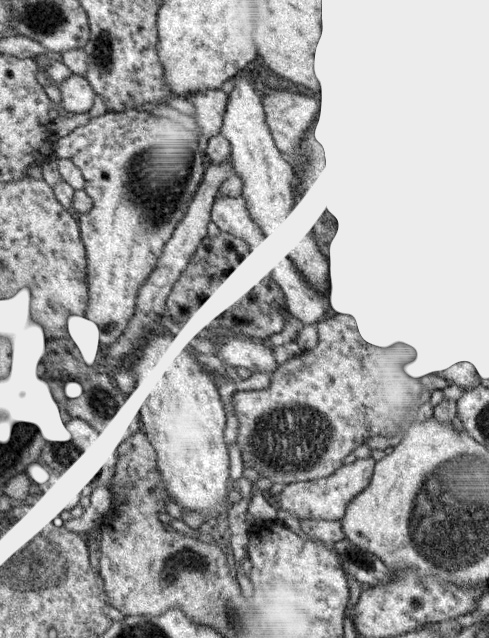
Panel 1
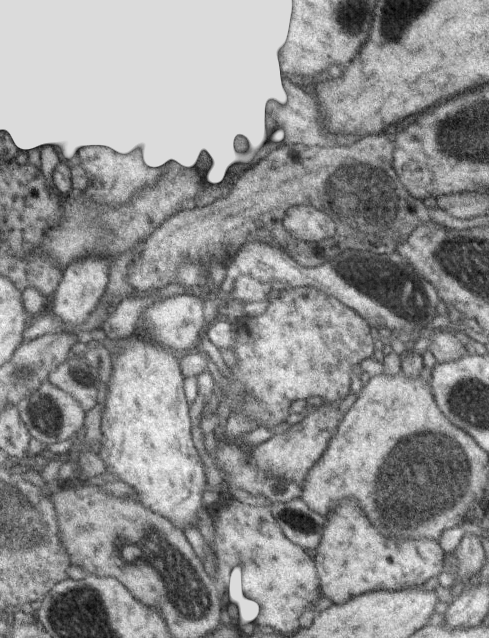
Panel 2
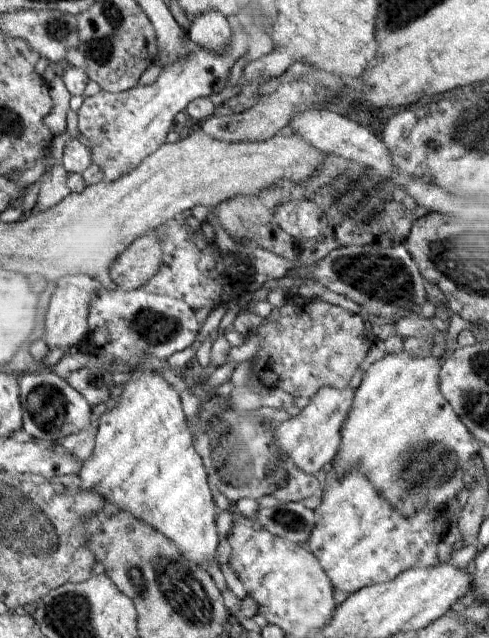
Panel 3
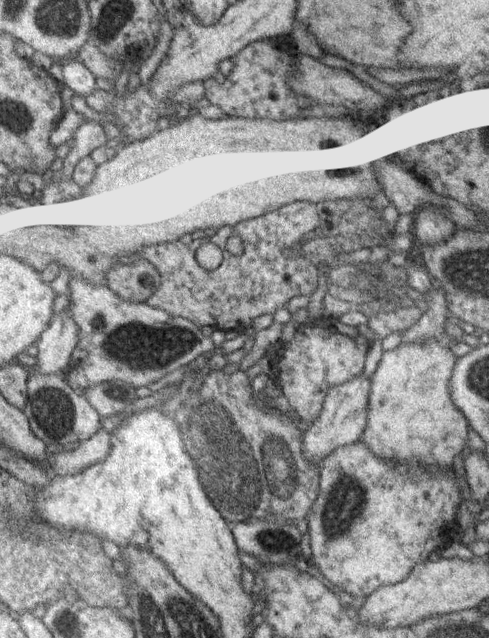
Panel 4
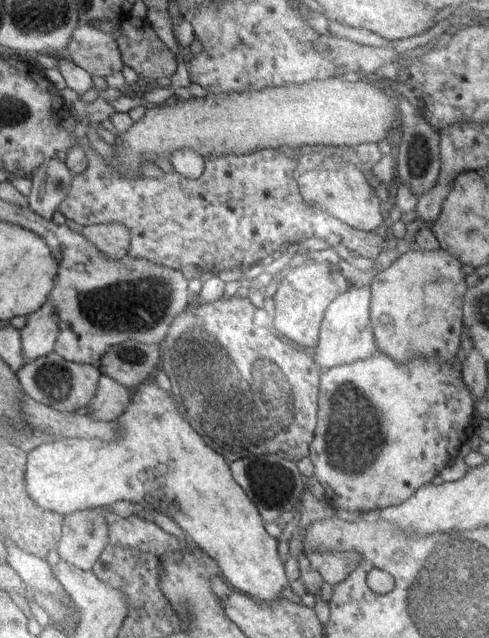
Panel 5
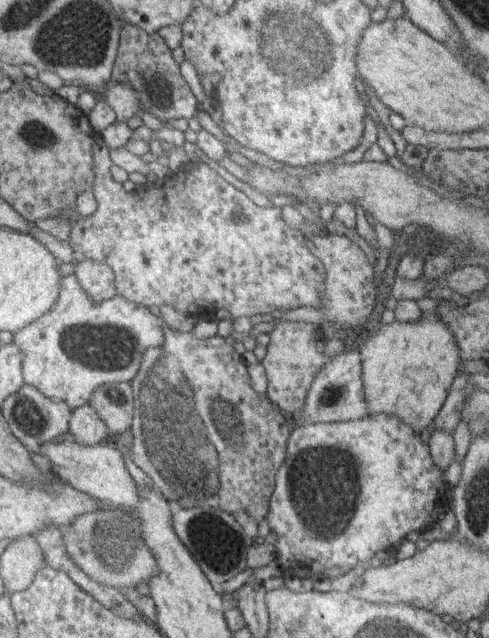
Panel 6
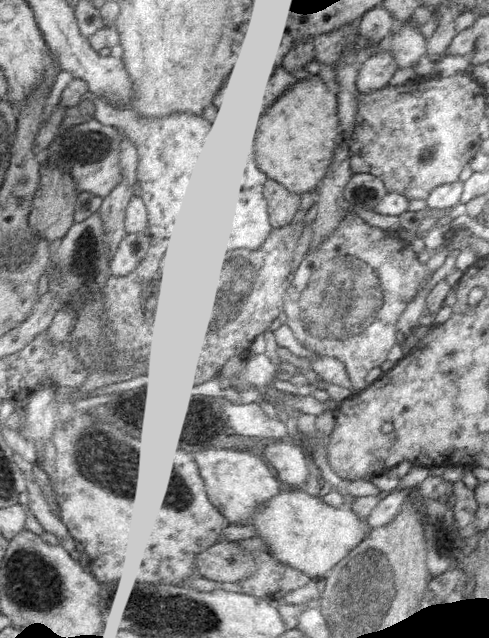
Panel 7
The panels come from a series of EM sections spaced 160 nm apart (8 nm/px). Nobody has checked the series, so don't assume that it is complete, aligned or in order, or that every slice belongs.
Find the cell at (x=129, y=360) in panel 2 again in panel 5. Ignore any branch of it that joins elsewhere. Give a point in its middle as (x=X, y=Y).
(x=155, y=444)

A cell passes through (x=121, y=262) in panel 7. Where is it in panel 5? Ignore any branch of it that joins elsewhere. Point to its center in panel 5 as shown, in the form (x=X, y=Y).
(x=130, y=363)

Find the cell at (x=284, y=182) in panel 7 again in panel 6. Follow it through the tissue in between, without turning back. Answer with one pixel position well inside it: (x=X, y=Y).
(x=5, y=279)

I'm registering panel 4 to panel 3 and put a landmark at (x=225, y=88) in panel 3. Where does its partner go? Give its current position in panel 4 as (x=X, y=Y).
(x=222, y=77)

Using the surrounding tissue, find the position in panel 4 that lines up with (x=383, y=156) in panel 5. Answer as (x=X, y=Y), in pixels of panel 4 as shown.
(x=403, y=220)

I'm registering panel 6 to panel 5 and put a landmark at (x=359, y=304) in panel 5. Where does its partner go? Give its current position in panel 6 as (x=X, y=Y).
(x=336, y=381)

